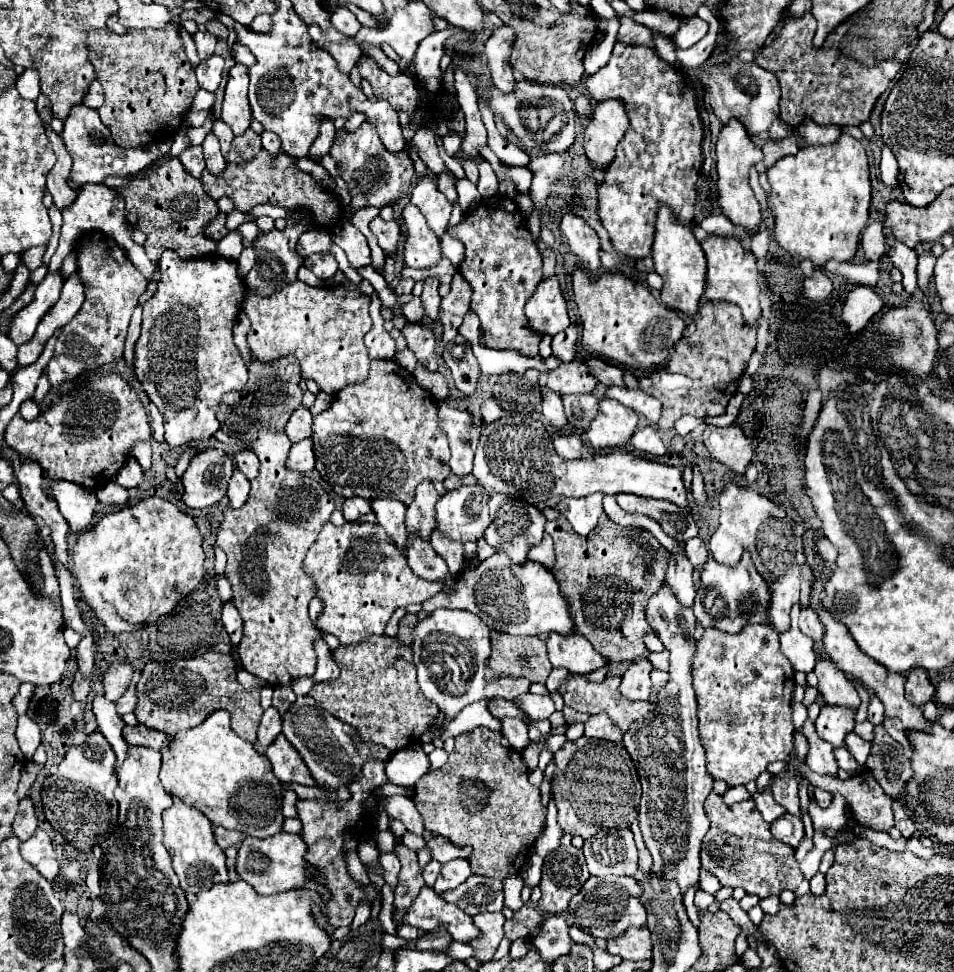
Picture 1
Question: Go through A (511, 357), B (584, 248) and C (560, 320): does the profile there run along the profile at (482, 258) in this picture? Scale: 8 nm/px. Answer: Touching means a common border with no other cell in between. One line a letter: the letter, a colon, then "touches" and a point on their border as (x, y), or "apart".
A: touches (509, 349)
B: apart
C: touches (525, 312)

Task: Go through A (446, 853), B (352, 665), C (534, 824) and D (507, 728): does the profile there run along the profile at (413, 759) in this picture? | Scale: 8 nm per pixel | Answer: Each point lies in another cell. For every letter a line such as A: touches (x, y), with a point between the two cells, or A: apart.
A: apart
B: touches (404, 748)
C: touches (419, 779)
D: apart

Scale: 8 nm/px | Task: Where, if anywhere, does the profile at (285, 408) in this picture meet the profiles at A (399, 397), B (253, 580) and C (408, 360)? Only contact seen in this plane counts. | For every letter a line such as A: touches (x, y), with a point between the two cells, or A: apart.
A: apart
B: touches (264, 429)
C: apart

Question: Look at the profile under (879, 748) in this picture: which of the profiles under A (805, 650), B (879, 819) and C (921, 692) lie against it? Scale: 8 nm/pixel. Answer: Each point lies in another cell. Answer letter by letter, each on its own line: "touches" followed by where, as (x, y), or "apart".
A: apart
B: touches (879, 784)
C: apart

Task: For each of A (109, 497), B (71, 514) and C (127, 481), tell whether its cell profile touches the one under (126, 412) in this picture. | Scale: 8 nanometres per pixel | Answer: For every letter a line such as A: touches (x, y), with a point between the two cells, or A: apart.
A: touches (103, 484)
B: touches (74, 482)
C: touches (121, 468)

